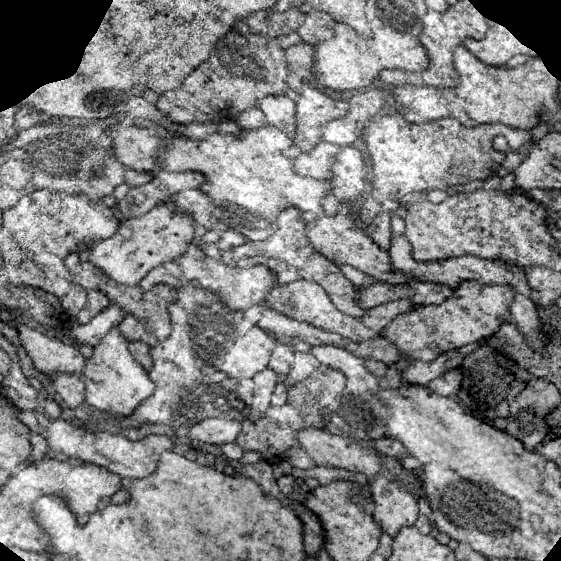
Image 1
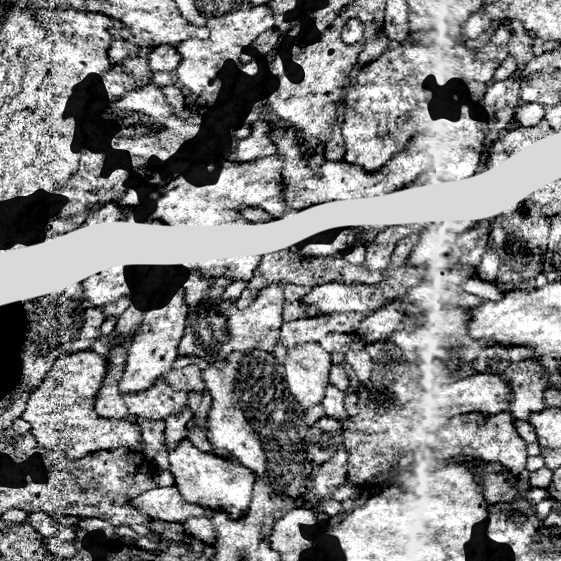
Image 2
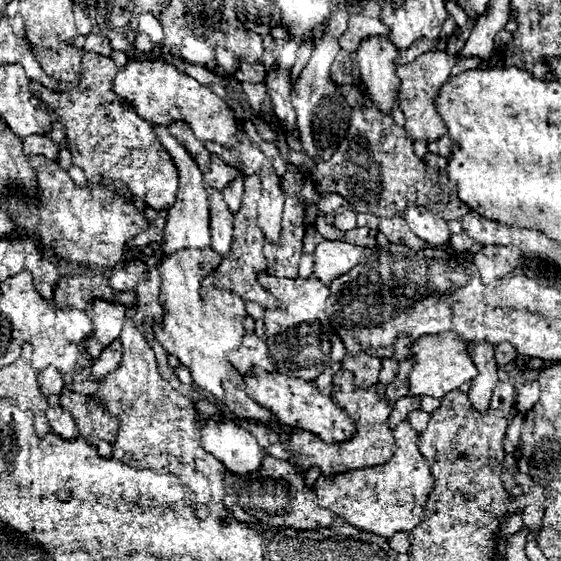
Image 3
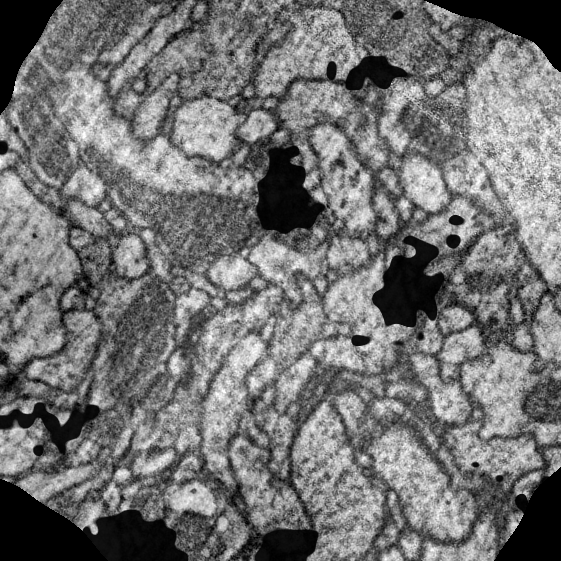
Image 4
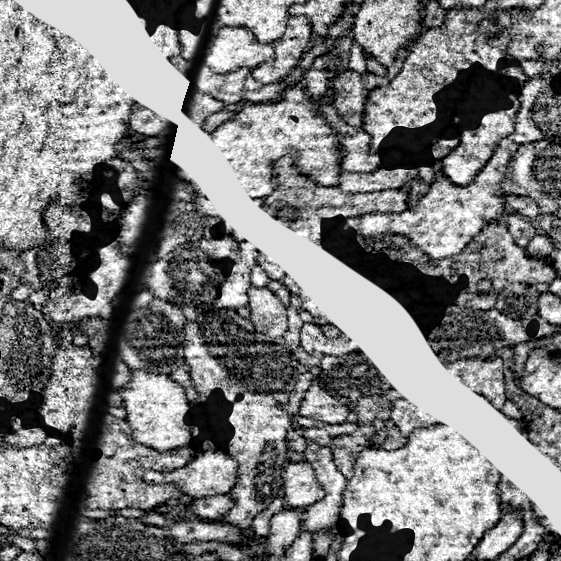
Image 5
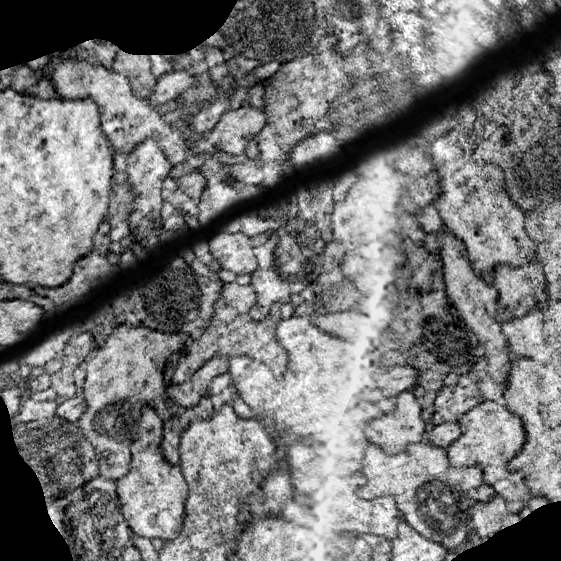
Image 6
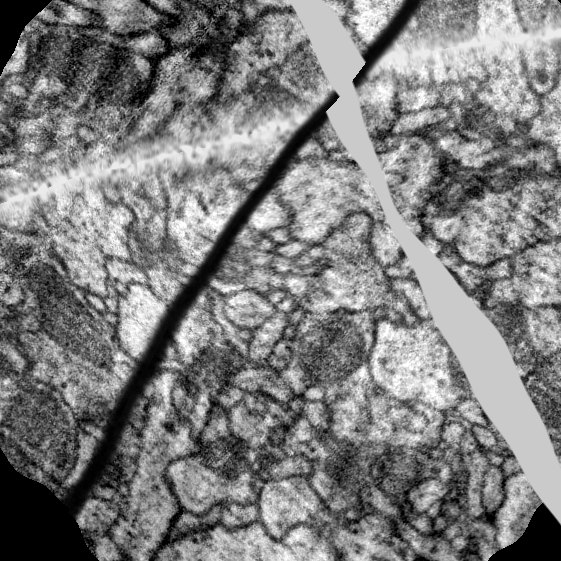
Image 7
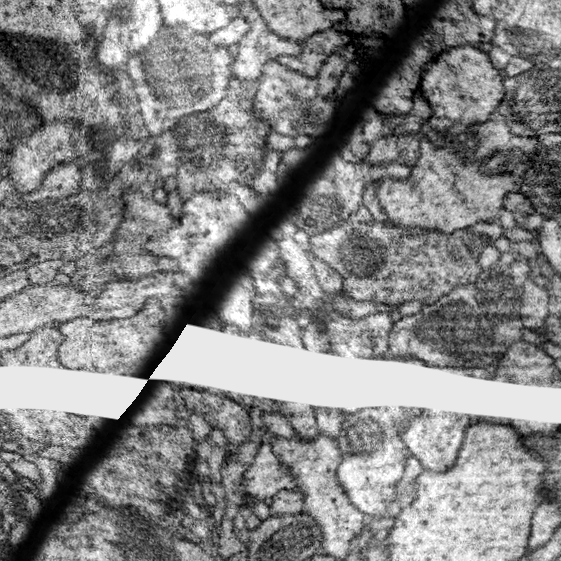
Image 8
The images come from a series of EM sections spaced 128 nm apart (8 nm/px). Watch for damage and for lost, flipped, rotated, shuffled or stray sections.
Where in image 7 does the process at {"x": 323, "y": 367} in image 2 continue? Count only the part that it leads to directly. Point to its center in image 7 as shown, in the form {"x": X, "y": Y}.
{"x": 246, "y": 309}

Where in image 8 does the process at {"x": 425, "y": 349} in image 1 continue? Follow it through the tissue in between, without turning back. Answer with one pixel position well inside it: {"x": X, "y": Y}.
{"x": 467, "y": 87}

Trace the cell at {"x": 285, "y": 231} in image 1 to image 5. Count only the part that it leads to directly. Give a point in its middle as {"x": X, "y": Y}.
{"x": 322, "y": 208}

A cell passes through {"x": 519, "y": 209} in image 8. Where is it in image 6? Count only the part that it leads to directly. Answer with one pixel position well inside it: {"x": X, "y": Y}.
{"x": 71, "y": 409}

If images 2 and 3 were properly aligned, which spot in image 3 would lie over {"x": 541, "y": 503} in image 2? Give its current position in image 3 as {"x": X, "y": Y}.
{"x": 494, "y": 29}

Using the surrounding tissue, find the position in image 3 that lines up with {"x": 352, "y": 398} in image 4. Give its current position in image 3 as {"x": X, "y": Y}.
{"x": 156, "y": 223}

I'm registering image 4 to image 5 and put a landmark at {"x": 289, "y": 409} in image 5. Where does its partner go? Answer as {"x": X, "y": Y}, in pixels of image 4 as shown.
{"x": 151, "y": 237}

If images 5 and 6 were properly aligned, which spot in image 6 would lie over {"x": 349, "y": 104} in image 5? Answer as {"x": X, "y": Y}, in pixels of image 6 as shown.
{"x": 272, "y": 435}

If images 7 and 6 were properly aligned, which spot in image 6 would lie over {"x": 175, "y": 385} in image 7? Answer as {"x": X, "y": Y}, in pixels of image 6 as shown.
{"x": 222, "y": 197}

